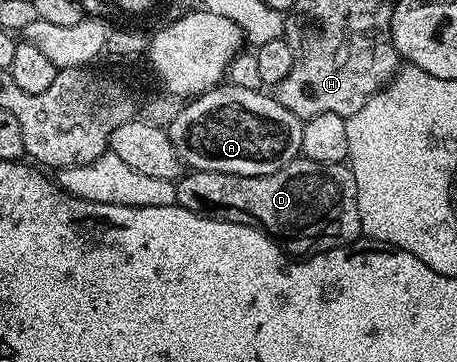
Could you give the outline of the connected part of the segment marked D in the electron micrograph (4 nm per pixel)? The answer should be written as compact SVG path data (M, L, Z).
M301 156L278 168L278 172L270 172L266 176L234 176L226 172L192 170L176 182L176 205L195 214L212 215L223 218L225 222L253 226L255 230L261 230L263 234L268 235L285 254L300 260L339 246L351 246L362 234L358 188L351 166L344 162L318 164Z

